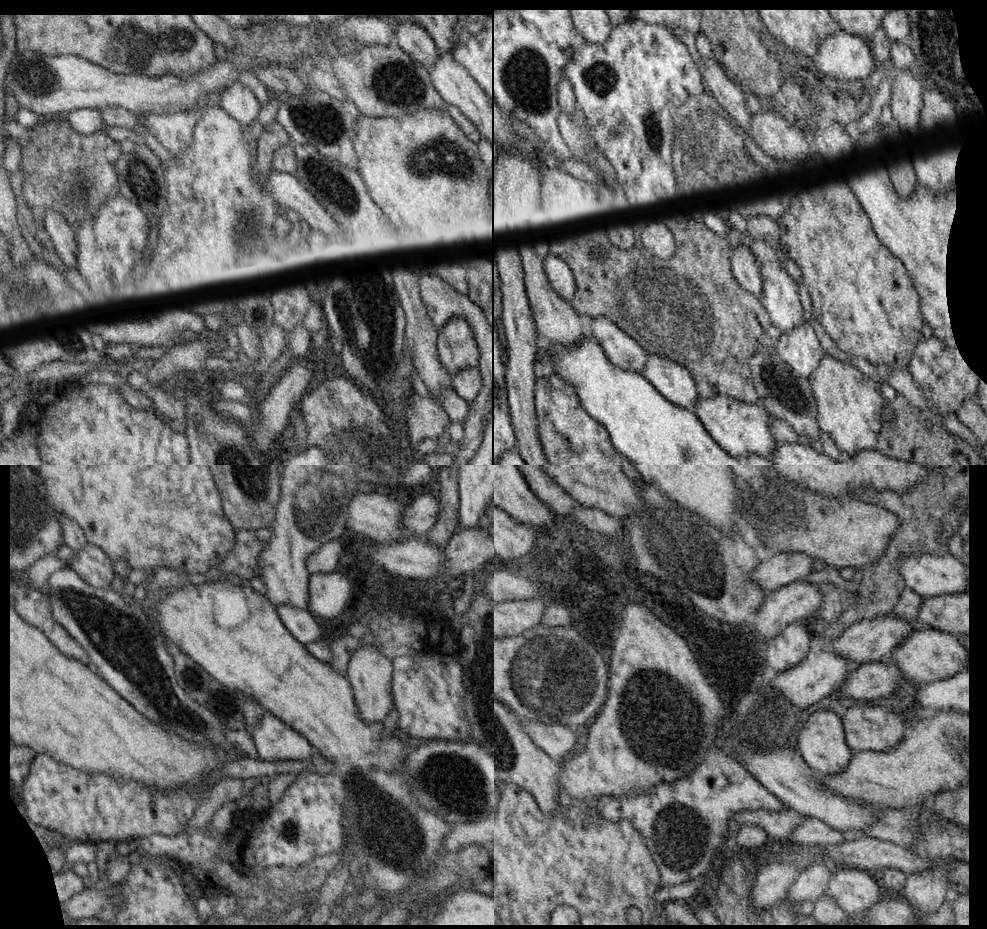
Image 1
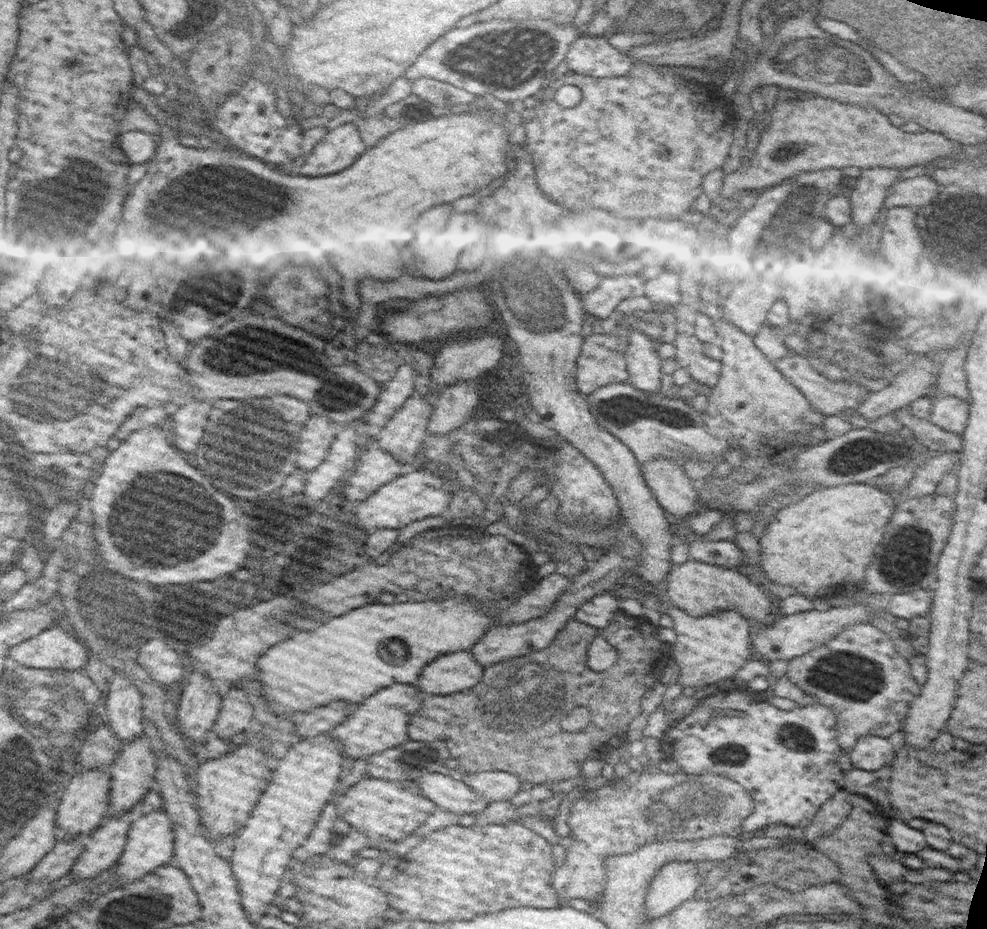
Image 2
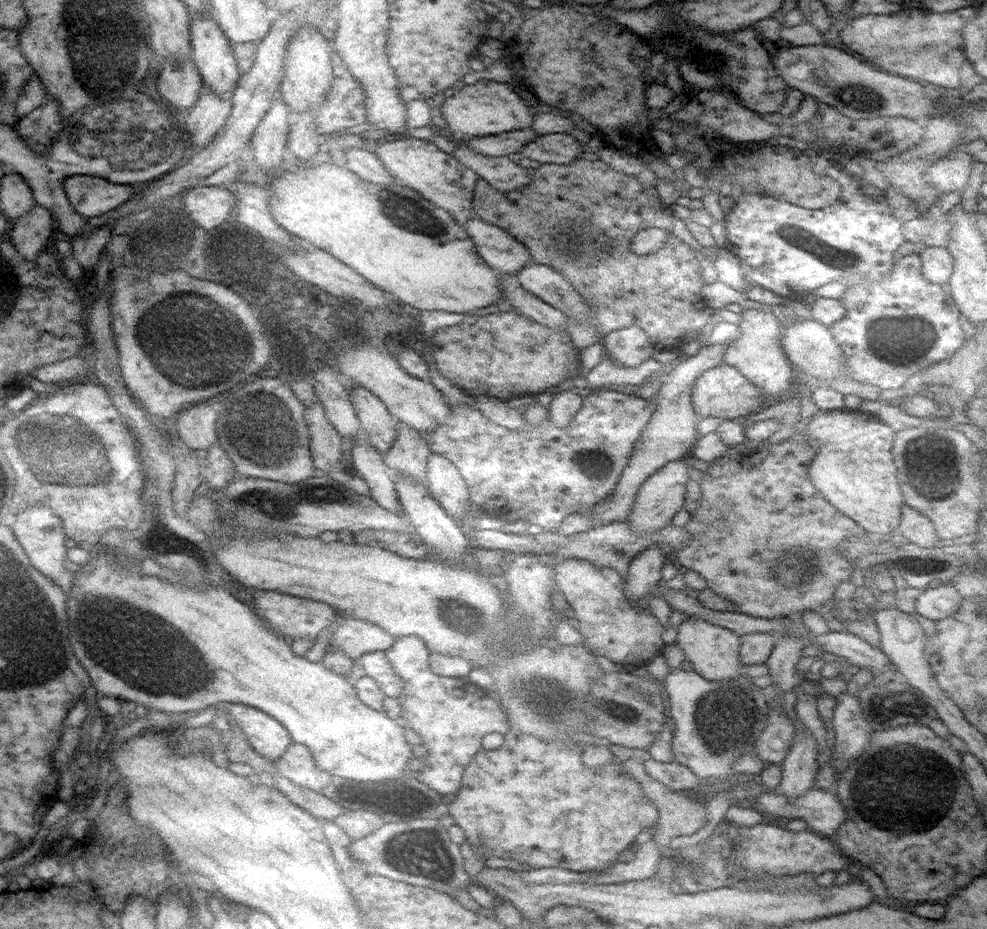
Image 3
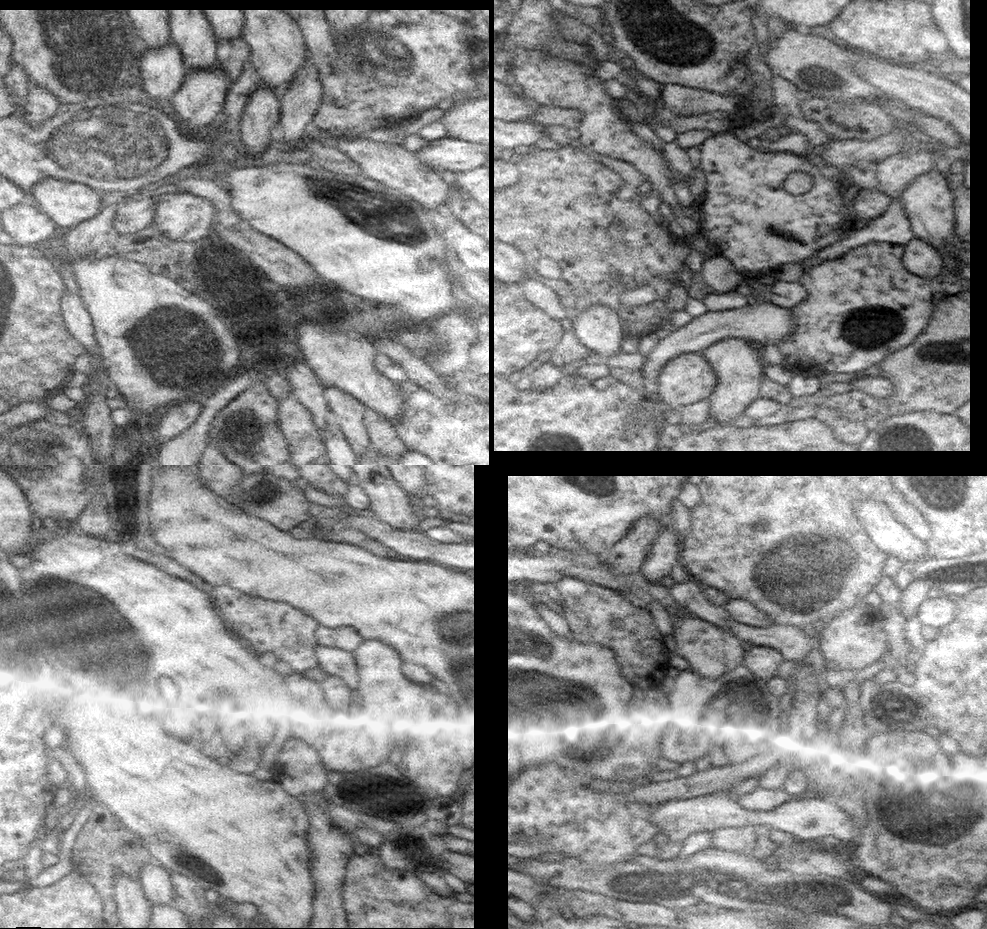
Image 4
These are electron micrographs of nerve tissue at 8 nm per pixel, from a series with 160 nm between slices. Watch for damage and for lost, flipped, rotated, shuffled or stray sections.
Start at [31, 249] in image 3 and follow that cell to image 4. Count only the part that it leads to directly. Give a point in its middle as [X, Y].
[27, 224]

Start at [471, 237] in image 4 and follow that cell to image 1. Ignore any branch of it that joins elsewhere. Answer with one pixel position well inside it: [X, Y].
[674, 382]

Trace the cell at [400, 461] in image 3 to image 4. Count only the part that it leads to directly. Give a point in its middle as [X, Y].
[382, 432]

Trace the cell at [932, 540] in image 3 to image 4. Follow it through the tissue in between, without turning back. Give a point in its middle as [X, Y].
[780, 529]

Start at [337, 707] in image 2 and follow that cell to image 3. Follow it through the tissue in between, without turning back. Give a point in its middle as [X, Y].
[365, 163]

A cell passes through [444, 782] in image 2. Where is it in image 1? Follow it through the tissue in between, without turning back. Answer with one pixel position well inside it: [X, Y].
[780, 299]

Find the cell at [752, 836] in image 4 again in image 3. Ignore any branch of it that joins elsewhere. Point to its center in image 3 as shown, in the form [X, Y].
[679, 816]

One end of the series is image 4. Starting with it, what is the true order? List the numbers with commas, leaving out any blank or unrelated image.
4, 3, 2, 1

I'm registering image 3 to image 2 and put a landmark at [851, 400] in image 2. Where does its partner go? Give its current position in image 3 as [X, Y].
[839, 603]

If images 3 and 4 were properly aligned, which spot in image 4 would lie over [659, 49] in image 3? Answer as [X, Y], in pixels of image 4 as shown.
[629, 34]

